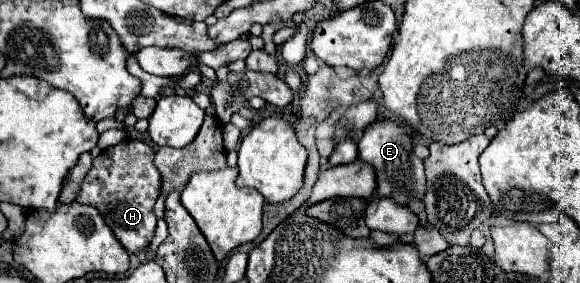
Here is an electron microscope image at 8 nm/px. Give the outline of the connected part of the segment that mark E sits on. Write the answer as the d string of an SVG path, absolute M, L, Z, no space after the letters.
M375 120L363 130L359 140L359 158L375 168L377 174L377 192L375 196L391 198L405 206L411 198L421 200L425 194L425 174L423 174L423 160L419 160L413 152L411 136L393 120Z

